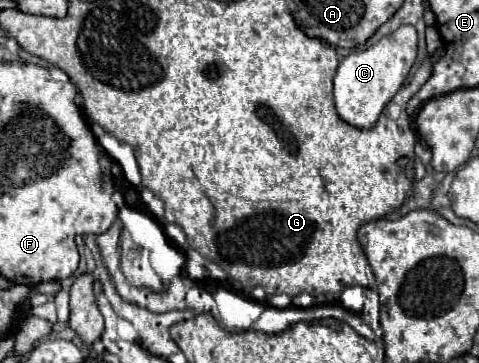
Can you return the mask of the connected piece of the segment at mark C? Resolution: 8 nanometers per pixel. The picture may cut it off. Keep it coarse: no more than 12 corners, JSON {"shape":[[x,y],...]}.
{"shape":[[411,25],[349,53],[333,79],[339,117],[371,129],[417,57]]}

